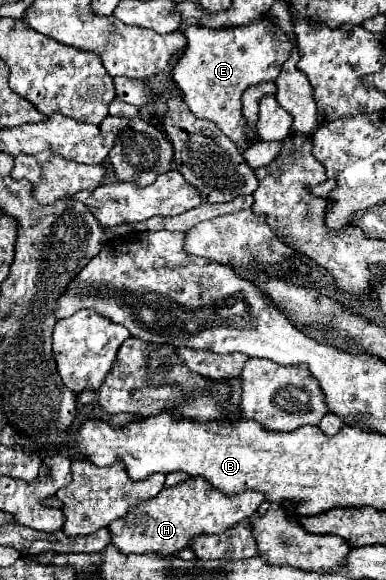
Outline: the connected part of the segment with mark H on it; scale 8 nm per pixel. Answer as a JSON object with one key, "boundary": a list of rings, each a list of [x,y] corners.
{"boundary":[[[189,478],[173,488],[163,488],[159,496],[131,508],[127,516],[109,524],[113,544],[125,552],[159,552],[175,554],[181,548],[189,546],[189,538],[197,534],[221,534],[233,524],[249,518],[259,504],[265,500],[261,492],[243,492],[237,496],[225,496],[217,492],[203,478]]]}

